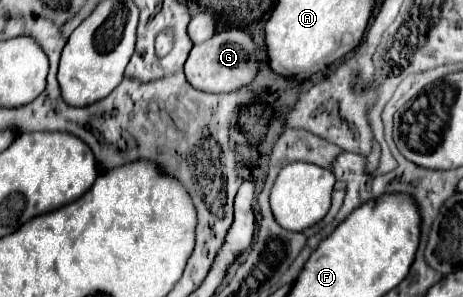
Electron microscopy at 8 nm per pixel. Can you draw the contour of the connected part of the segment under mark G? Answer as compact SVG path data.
M222 29L206 43L194 45L190 57L184 65L186 79L192 83L194 89L206 93L232 93L242 87L248 87L260 71L262 51L254 43L254 39L244 33L242 29Z

